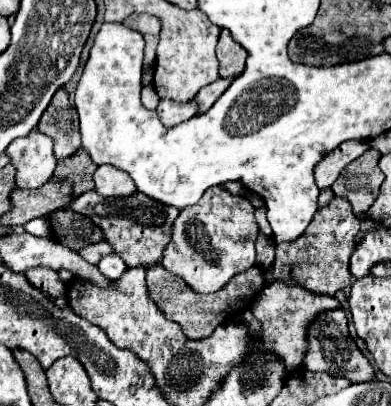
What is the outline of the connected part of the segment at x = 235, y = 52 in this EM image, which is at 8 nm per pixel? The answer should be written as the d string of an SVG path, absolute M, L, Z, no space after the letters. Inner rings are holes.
M222 29L218 45L216 45L216 57L220 61L220 77L236 77L244 71L246 63L246 49L238 45L228 29Z

